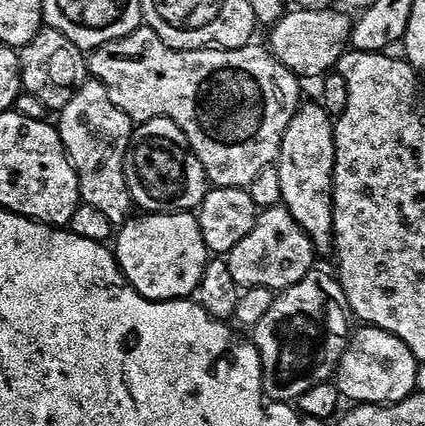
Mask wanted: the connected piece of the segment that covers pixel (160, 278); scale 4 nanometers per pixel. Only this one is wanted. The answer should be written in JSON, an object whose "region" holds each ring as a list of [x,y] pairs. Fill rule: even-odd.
{"region":[[[196,212],[145,213],[138,221],[132,221],[122,224],[115,237],[117,264],[130,287],[148,301],[188,298],[196,290],[205,262],[211,256],[203,243],[203,231],[199,231]]]}

